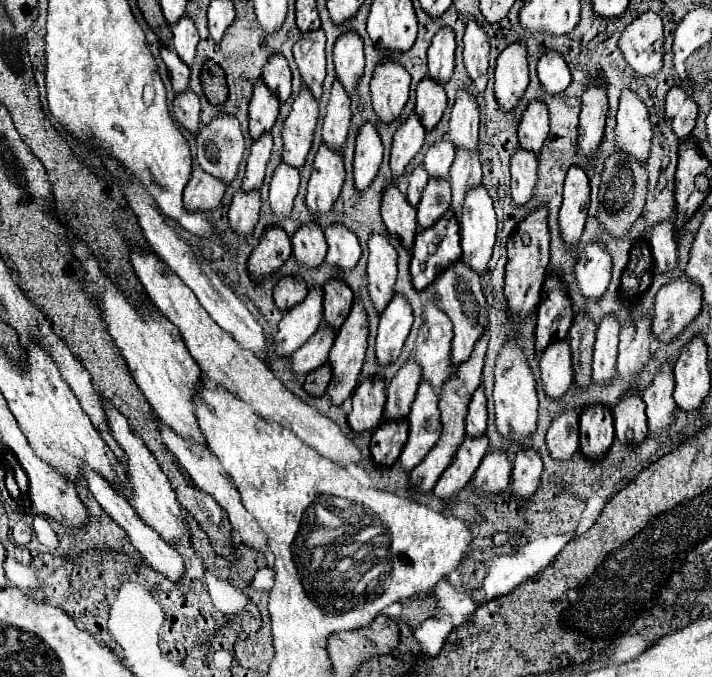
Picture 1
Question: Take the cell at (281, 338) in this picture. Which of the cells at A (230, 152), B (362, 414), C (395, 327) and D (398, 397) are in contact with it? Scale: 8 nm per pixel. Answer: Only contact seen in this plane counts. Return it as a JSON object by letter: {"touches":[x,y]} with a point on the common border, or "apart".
{"A":"apart","B":"apart","C":"apart","D":"apart"}

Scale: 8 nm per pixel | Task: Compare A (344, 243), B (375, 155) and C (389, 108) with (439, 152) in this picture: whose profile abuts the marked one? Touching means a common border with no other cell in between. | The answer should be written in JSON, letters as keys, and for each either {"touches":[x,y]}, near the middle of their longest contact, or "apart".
{"A":"apart","B":"apart","C":"apart"}

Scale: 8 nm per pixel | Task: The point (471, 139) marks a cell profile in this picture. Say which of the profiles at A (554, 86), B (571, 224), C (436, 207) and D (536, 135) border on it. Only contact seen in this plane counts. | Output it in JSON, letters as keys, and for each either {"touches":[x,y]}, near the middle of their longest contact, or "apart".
{"A":"apart","B":"apart","C":"apart","D":"apart"}

